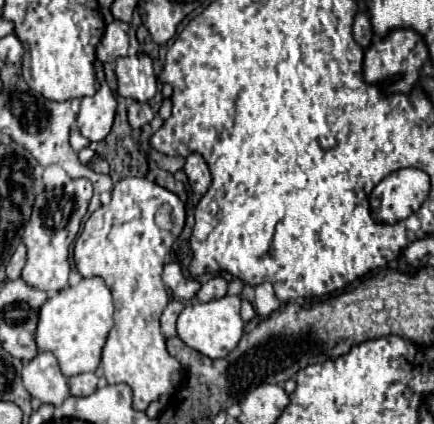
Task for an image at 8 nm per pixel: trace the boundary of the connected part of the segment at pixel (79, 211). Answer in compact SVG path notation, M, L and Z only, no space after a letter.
M85 178L71 180L67 186L51 192L41 192L35 200L31 220L25 228L23 242L27 246L27 264L23 268L23 280L29 286L45 290L47 294L57 294L59 290L67 288L69 276L69 244L75 240L81 218L87 212L87 204L91 200L93 188L91 182Z

